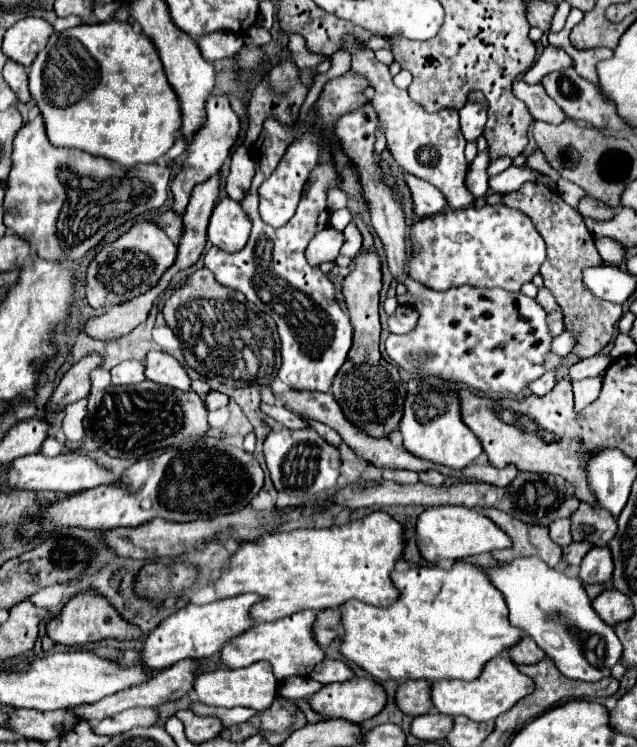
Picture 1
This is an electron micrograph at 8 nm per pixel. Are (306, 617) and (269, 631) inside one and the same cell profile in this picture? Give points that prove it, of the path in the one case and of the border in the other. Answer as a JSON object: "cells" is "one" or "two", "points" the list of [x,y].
{"cells":"one","points":[[279,633]]}

